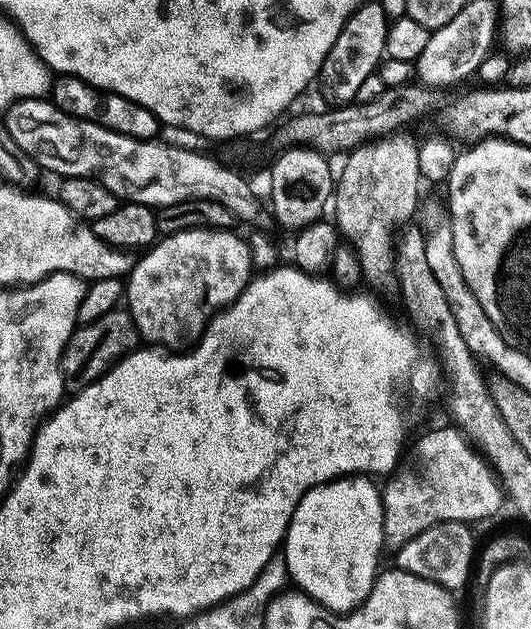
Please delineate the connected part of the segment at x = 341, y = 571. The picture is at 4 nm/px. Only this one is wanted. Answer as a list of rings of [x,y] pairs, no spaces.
[[[346,475],[338,479],[332,479],[328,483],[318,485],[314,489],[307,491],[305,495],[298,501],[298,505],[294,509],[294,517],[288,526],[288,532],[284,535],[282,544],[282,558],[284,564],[288,567],[289,580],[294,584],[297,583],[310,598],[316,603],[321,603],[326,610],[332,611],[328,613],[347,613],[355,611],[357,607],[363,603],[364,599],[372,591],[372,582],[375,581],[378,572],[381,570],[380,551],[385,550],[384,545],[384,500],[382,491],[379,486],[375,487],[371,478],[363,475]]]

